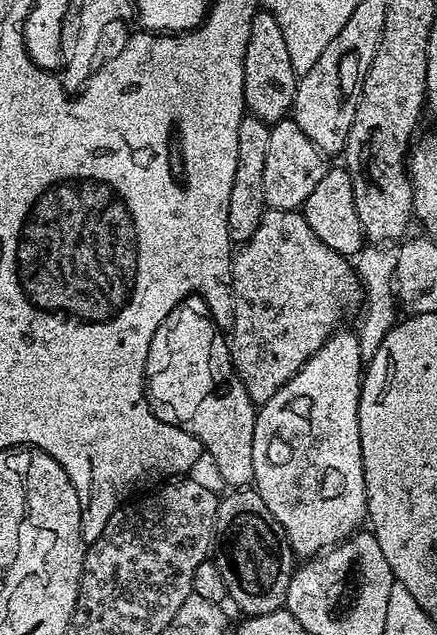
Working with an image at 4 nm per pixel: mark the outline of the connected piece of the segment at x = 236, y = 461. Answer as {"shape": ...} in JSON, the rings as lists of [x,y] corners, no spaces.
{"shape":[[[234,392],[226,398],[226,408],[222,414],[198,414],[188,416],[176,423],[184,432],[196,436],[202,441],[202,449],[211,454],[223,474],[227,487],[246,488],[254,481],[252,464],[252,432],[254,431],[255,403],[251,402],[248,392]]]}

